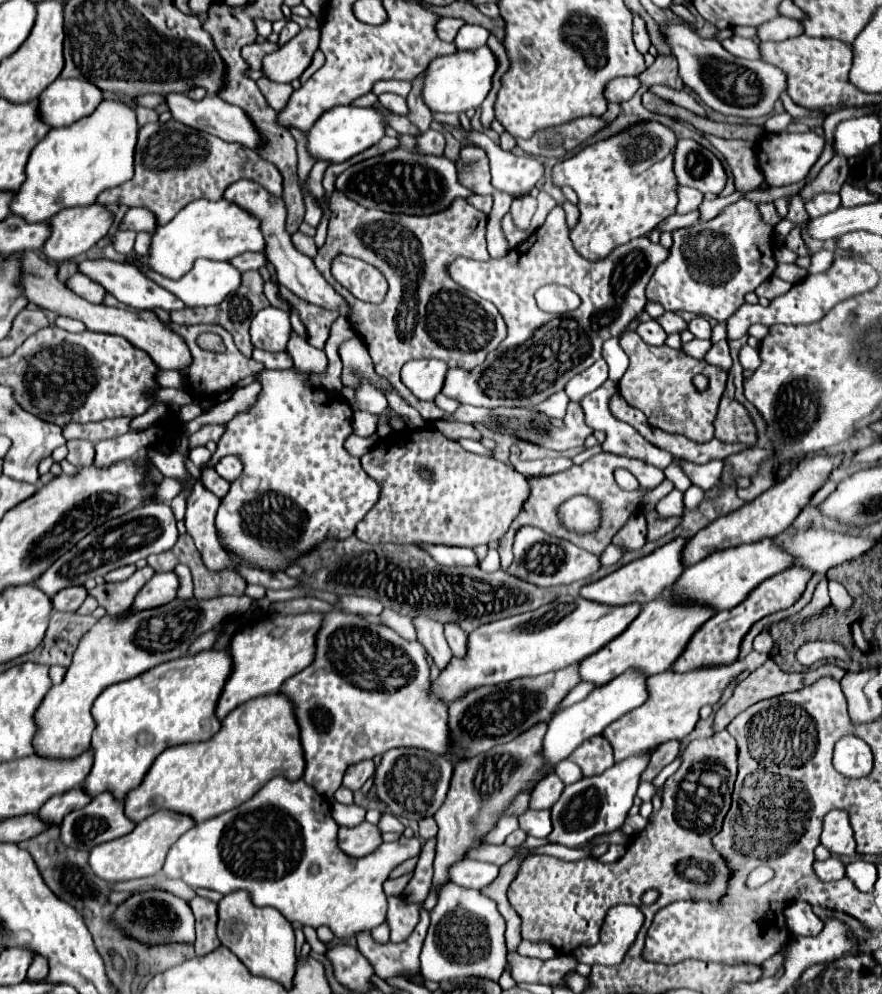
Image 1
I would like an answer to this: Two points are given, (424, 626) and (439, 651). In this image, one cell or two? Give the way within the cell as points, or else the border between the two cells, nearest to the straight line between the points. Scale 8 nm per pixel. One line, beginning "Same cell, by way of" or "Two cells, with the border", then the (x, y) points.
Same cell, by way of (434, 652)

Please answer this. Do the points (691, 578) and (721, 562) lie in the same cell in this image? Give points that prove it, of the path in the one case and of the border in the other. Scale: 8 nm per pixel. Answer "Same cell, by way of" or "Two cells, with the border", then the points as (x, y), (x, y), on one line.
Same cell, by way of (706, 569)

